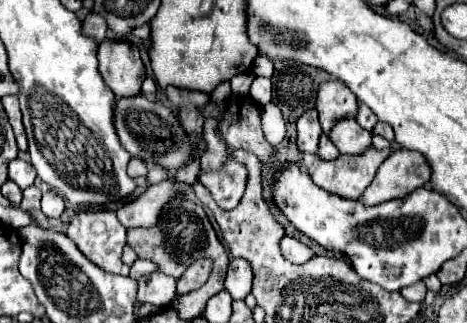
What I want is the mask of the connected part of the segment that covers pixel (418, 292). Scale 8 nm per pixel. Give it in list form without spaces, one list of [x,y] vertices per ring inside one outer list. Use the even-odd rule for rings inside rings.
[[[419,281],[412,286],[404,287],[400,290],[401,295],[410,302],[421,303],[425,299],[427,292],[426,285],[423,281]]]

